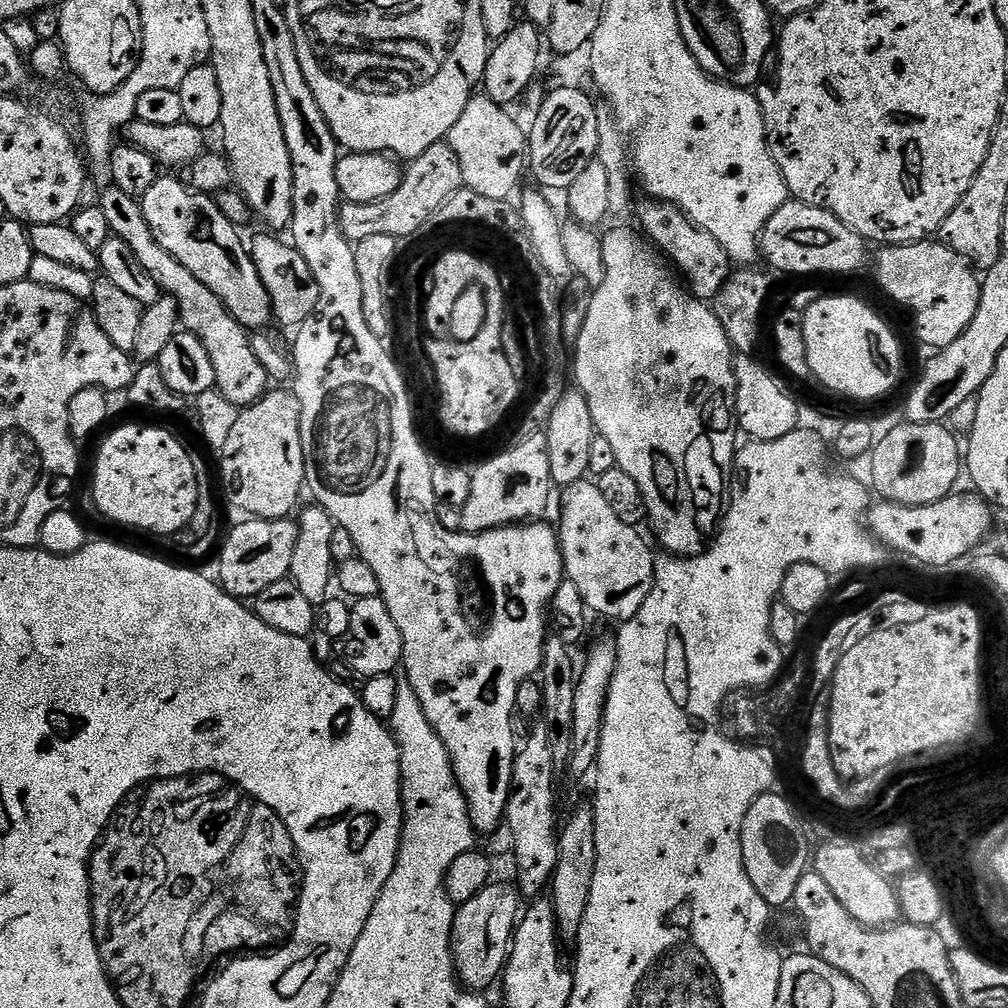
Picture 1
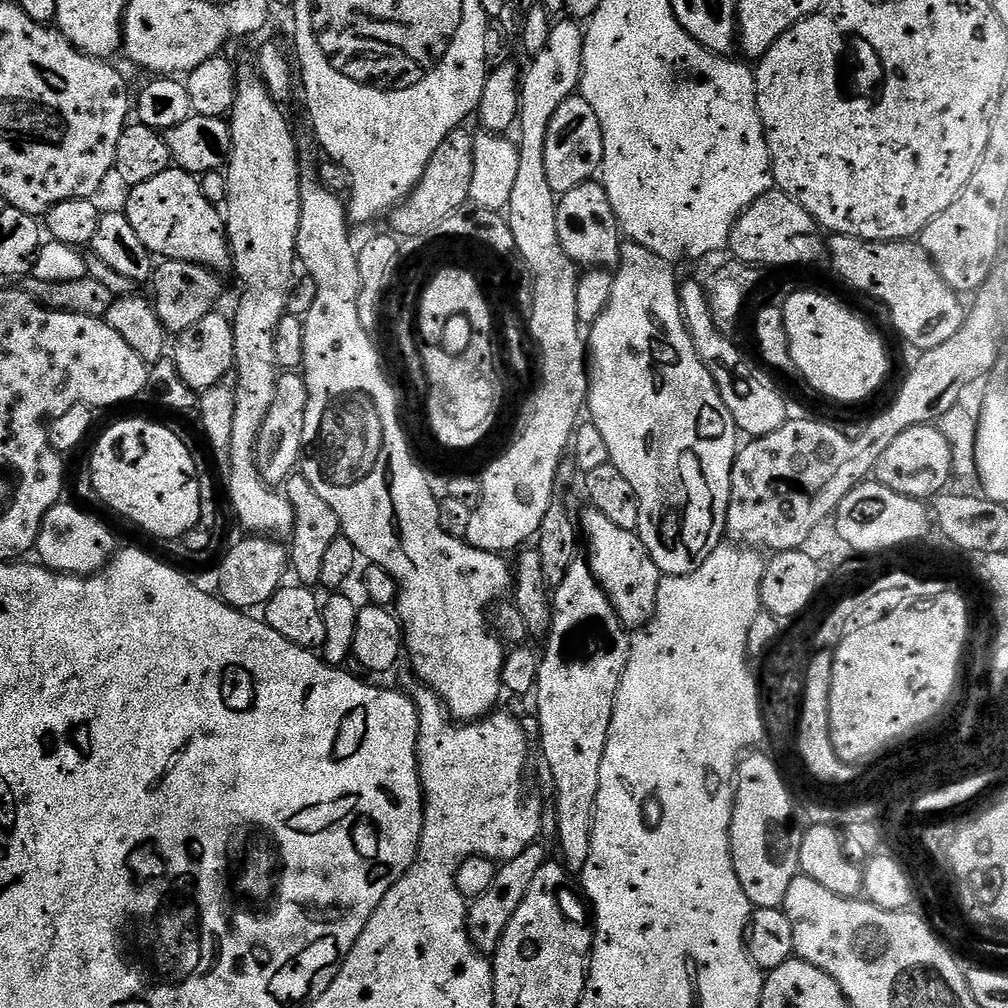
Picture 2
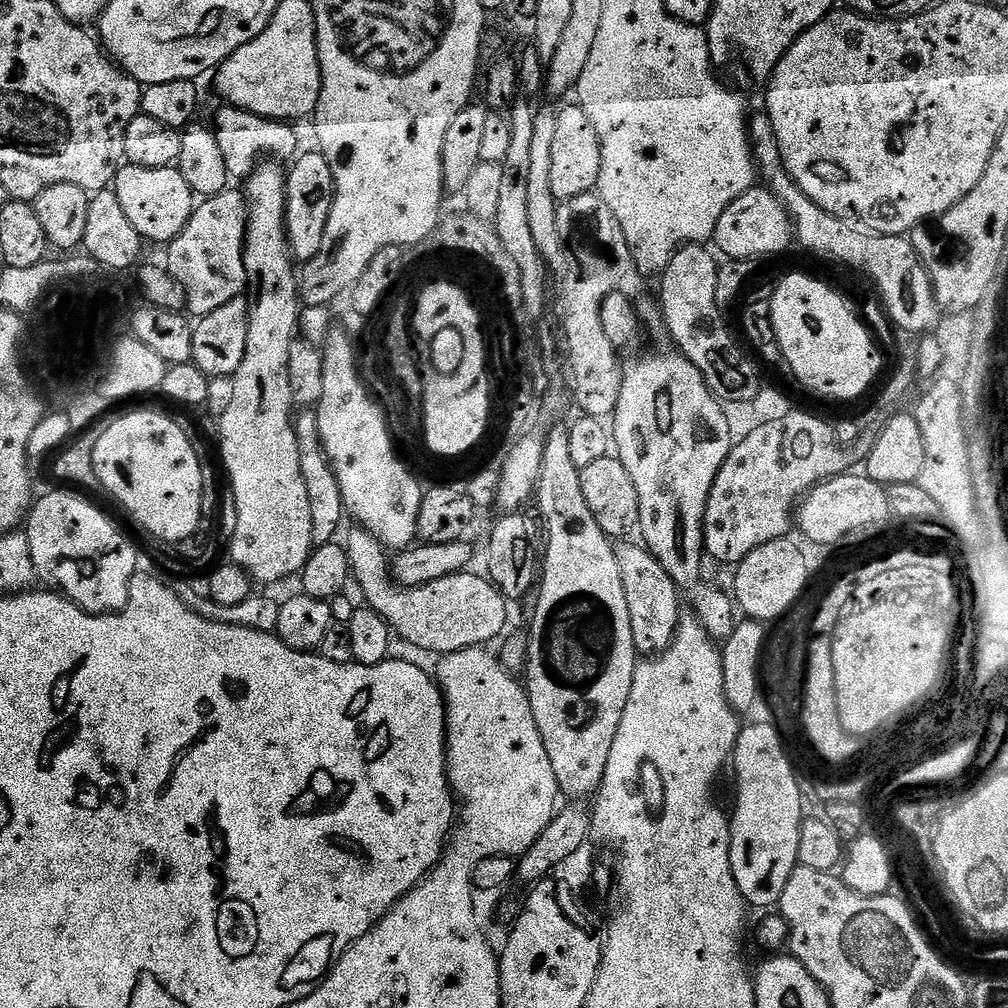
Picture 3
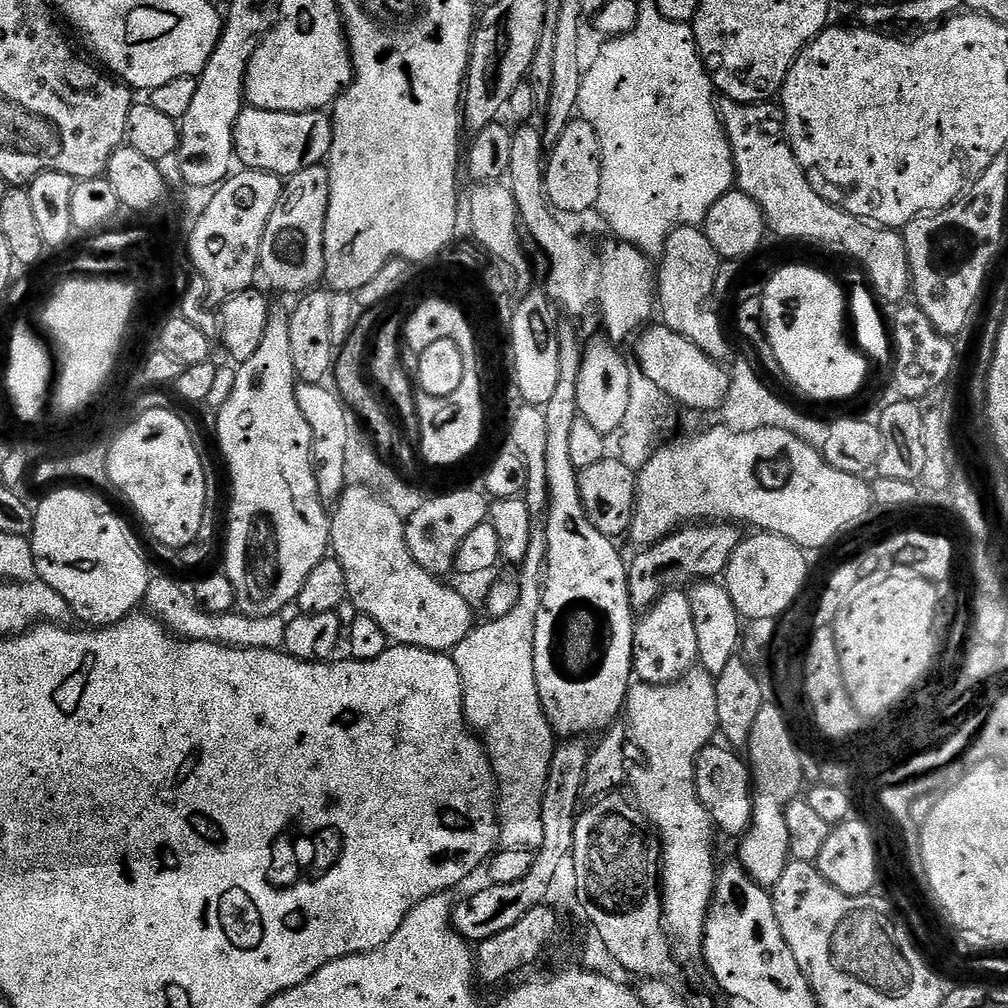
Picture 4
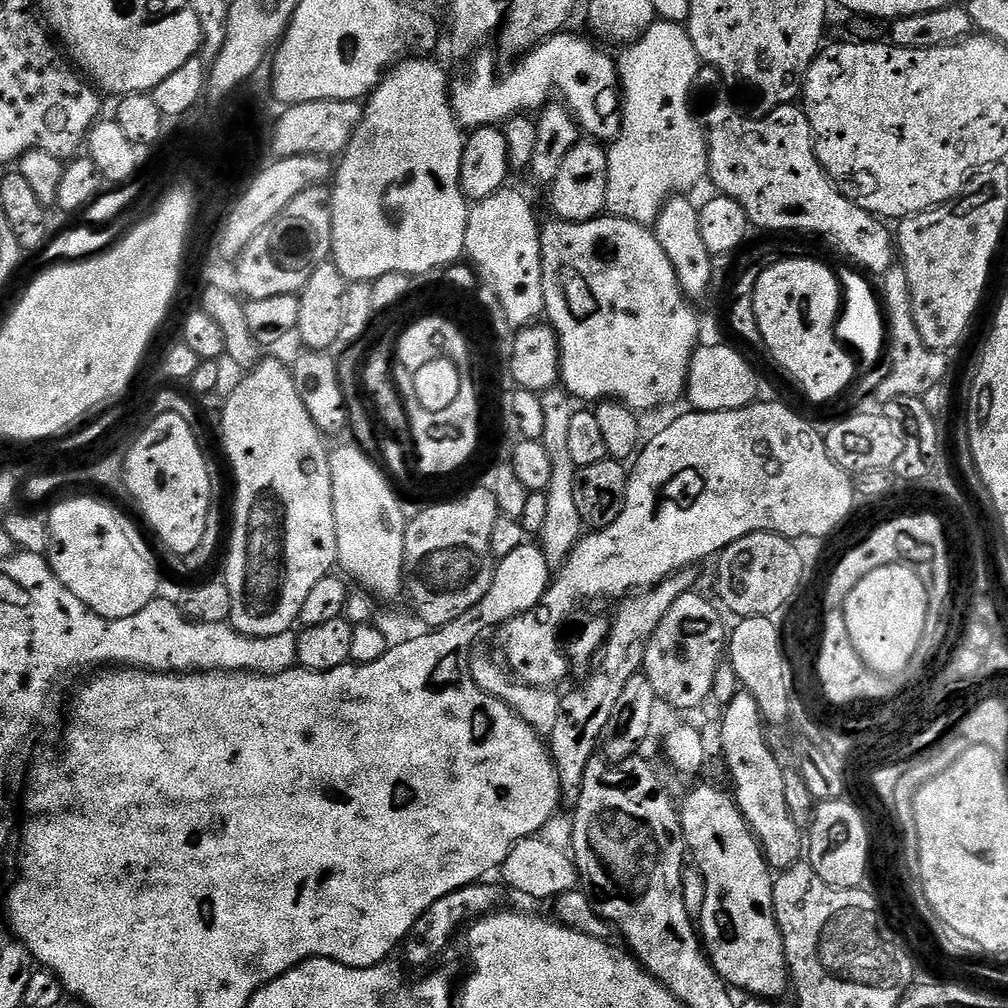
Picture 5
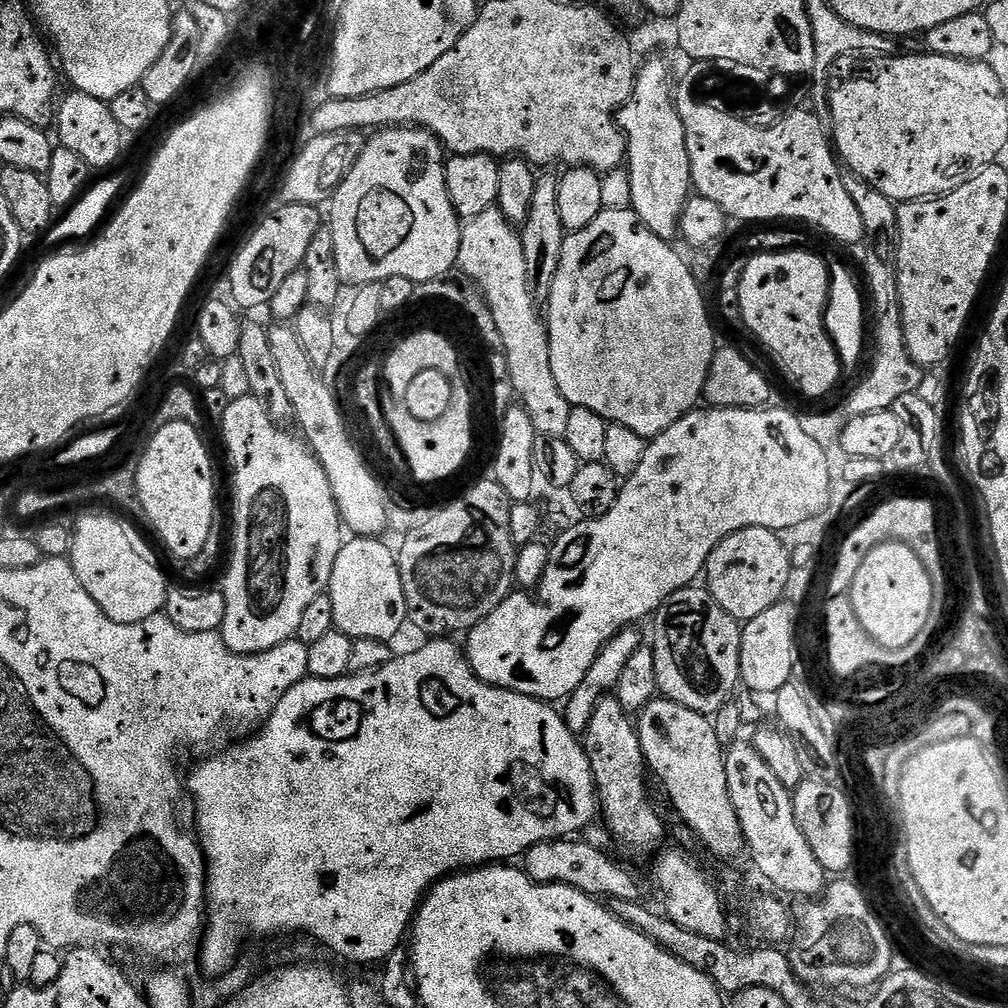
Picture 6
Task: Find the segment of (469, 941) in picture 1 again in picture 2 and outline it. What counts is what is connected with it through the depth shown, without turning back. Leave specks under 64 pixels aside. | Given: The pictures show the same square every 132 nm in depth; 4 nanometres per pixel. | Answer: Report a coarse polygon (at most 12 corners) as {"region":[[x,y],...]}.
{"region":[[542,844],[503,861],[486,894],[471,901],[476,951],[495,953],[534,874],[550,859]]}

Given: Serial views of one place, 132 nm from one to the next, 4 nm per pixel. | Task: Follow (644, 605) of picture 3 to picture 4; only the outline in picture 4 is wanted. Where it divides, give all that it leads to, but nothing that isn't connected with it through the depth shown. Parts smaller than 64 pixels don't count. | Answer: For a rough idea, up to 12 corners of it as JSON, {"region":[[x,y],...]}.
{"region":[[665,592],[639,617],[637,681],[673,684],[698,664],[694,610]]}

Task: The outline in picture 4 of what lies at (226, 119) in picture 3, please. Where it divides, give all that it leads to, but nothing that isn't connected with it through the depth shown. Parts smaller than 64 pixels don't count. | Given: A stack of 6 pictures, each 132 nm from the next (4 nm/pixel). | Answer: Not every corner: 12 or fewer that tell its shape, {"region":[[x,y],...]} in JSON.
{"region":[[244,106],[235,159],[281,178],[324,164],[327,111]]}

